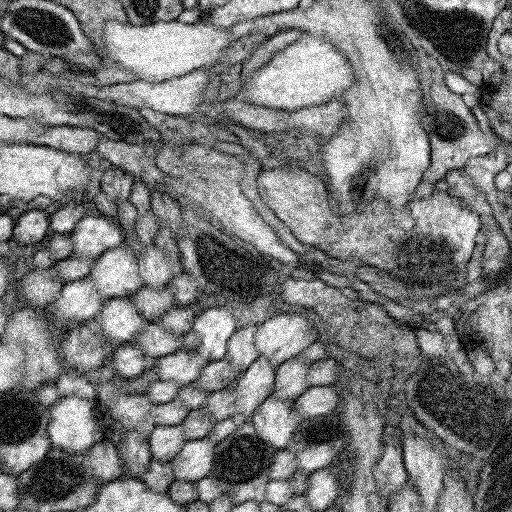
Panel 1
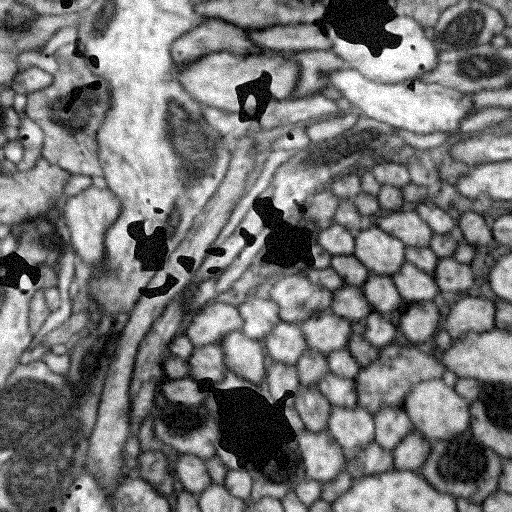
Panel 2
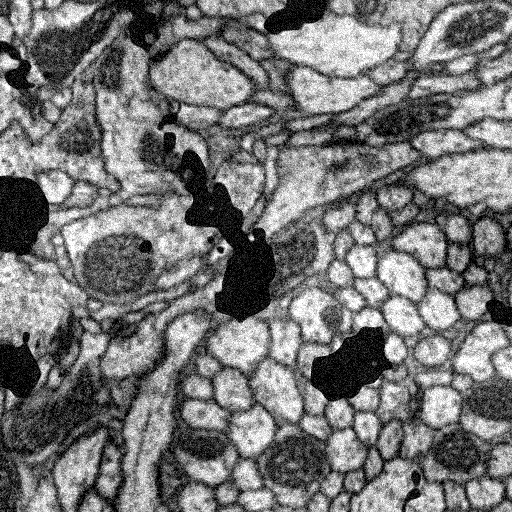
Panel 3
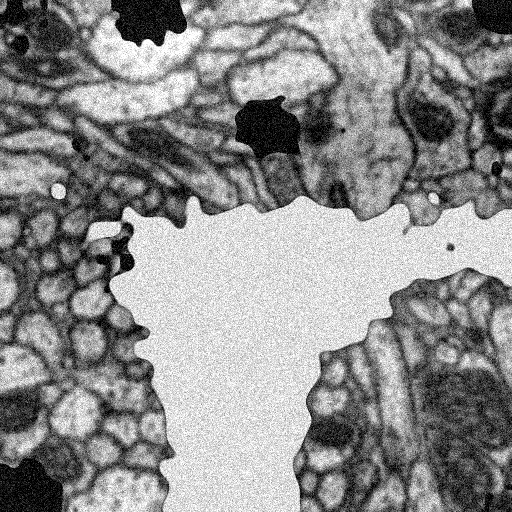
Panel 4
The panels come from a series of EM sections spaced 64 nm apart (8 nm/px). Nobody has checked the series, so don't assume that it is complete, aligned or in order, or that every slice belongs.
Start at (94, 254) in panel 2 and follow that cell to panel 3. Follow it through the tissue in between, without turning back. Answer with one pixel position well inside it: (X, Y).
(116, 254)

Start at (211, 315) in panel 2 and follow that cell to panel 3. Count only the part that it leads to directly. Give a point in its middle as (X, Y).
(240, 343)

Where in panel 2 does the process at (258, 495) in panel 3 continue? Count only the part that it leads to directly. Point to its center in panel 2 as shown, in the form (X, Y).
(239, 484)

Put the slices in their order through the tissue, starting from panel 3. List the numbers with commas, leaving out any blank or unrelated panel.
3, 1, 4, 2

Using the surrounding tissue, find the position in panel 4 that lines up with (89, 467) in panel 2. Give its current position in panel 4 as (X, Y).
(420, 471)

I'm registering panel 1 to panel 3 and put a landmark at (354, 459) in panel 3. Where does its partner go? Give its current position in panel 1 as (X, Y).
(179, 472)

